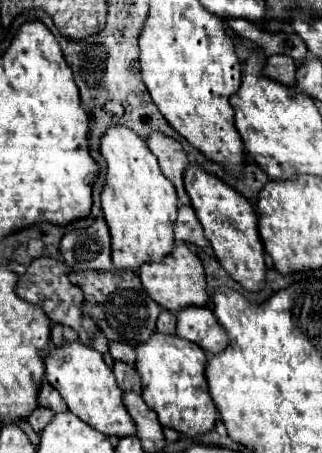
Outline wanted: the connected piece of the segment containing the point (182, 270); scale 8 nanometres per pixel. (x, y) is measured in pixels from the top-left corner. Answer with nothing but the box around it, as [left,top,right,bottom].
[139,241,209,313]

